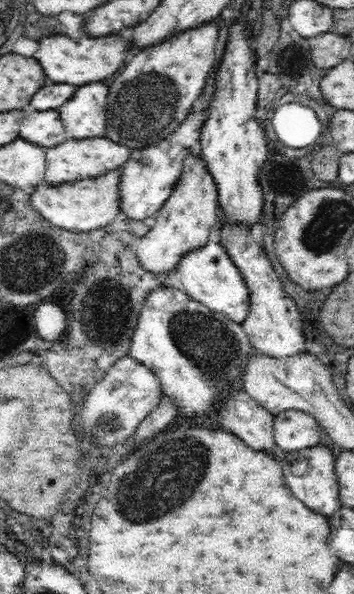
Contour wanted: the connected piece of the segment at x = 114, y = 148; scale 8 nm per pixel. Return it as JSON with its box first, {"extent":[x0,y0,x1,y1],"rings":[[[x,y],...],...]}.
{"extent":[45,137,132,185],"rings":[[[67,137],[55,147],[46,148],[45,179],[51,185],[73,183],[87,178],[96,178],[100,175],[121,168],[129,159],[132,151],[125,145],[119,145],[107,137],[89,137],[73,139]]]}

